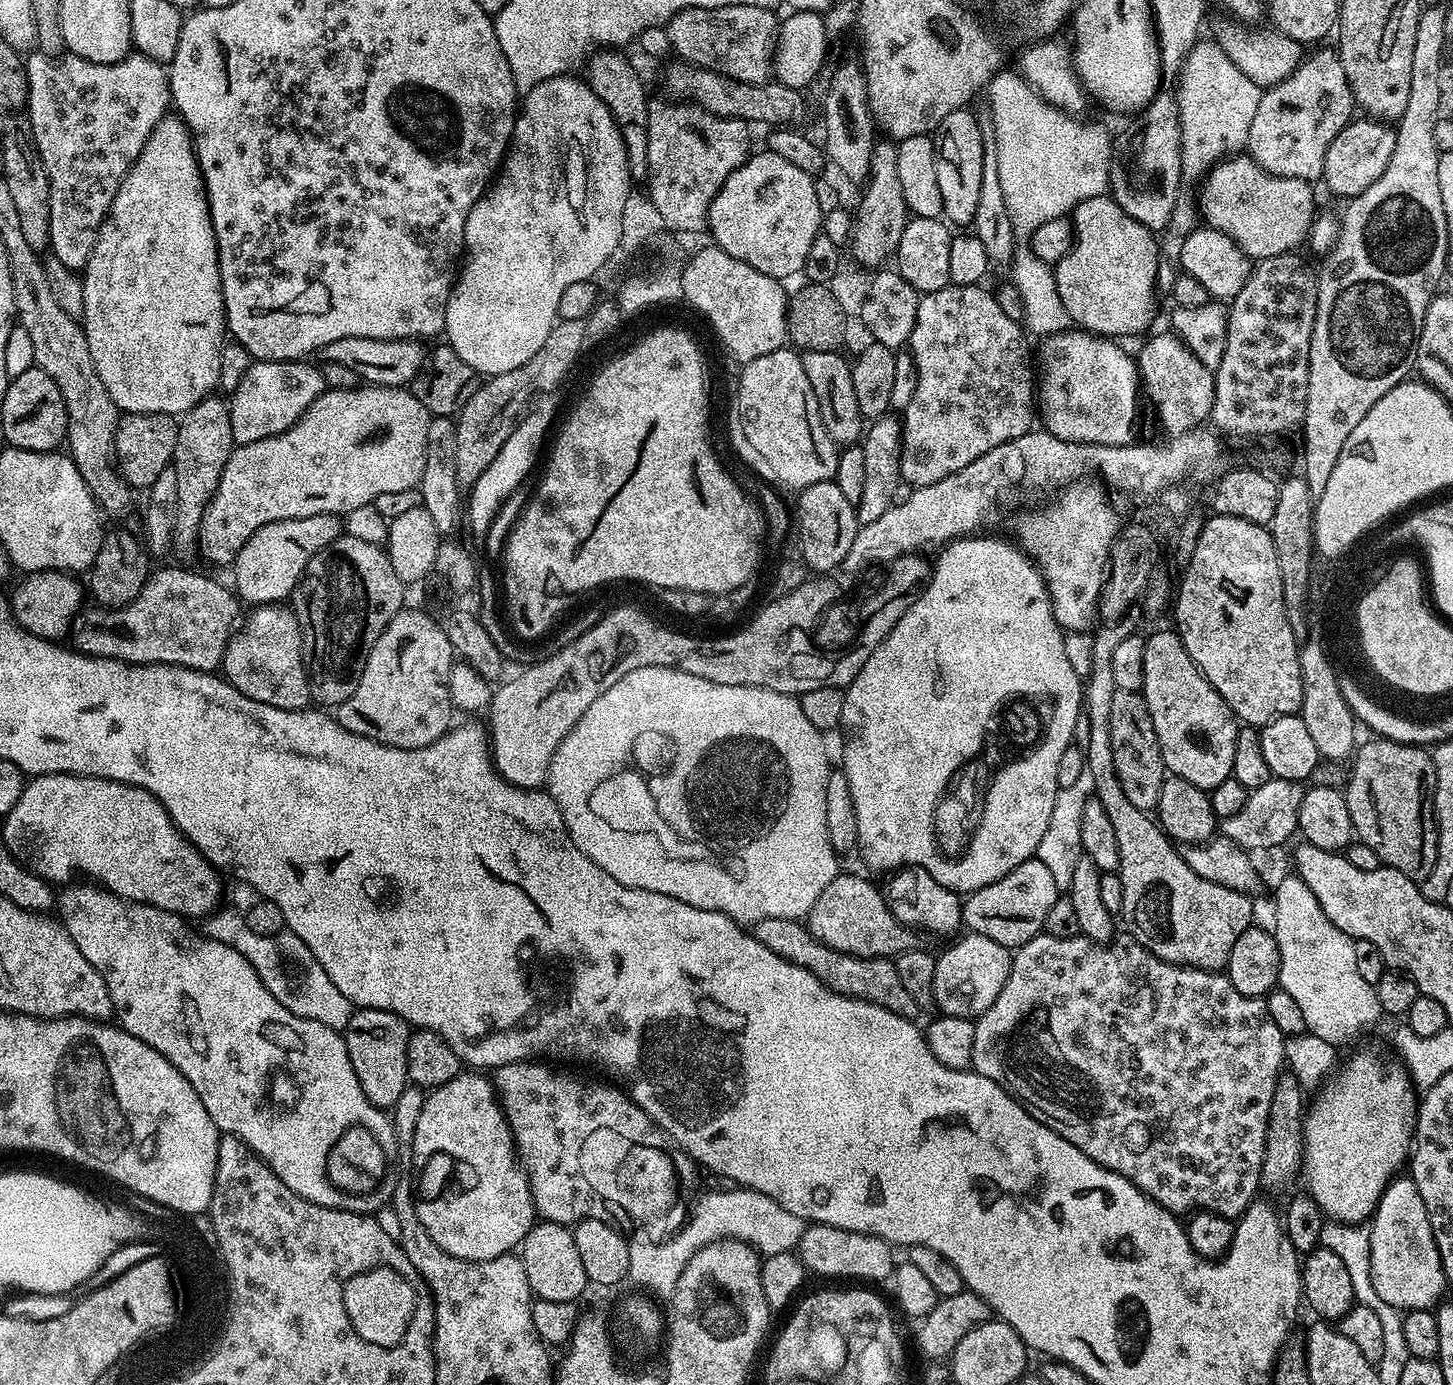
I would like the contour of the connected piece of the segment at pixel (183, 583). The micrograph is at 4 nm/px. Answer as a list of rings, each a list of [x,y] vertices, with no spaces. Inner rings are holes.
[[[160,568],[157,572],[155,569],[138,598],[126,606],[109,609],[103,606],[91,607],[85,607],[73,623],[71,635],[76,636],[75,651],[83,652],[86,656],[121,660],[123,664],[169,664],[210,673],[215,673],[223,665],[228,643],[242,620],[241,601],[229,585],[227,588],[188,568]]]

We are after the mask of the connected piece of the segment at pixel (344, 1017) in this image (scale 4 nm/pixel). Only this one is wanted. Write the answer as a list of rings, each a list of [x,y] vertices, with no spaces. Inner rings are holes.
[[[227,906],[207,917],[206,924],[208,937],[238,950],[238,954],[242,954],[242,958],[246,958],[246,962],[254,966],[266,990],[270,990],[270,994],[274,994],[274,998],[278,998],[278,1002],[282,1002],[286,1010],[290,1010],[295,1016],[310,1018],[314,1022],[322,1022],[322,1026],[337,1030],[342,1030],[350,1022],[354,1006],[346,998],[346,994],[342,994],[342,990],[338,990],[338,986],[330,982],[330,974],[322,970],[318,958],[314,958],[310,946],[306,946],[302,938],[287,930],[269,936],[254,934],[254,930],[250,930],[245,913],[235,912]]]

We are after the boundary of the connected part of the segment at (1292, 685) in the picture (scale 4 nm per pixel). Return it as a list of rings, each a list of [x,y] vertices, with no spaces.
[[[1209,515],[1204,521],[1190,568],[1179,580],[1175,631],[1179,632],[1200,672],[1232,707],[1237,721],[1248,726],[1263,726],[1279,716],[1297,715],[1302,706],[1301,645],[1294,630],[1290,630],[1290,618],[1286,618],[1282,573],[1278,571],[1278,554],[1274,550],[1271,531],[1263,524],[1246,522],[1246,518]]]

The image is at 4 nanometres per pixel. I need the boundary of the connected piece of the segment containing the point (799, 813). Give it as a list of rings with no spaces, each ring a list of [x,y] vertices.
[[[646,666],[628,672],[626,678],[614,682],[590,710],[578,718],[574,730],[558,746],[548,767],[546,791],[560,808],[570,838],[606,874],[618,878],[622,886],[650,890],[678,898],[698,910],[714,910],[726,914],[741,926],[755,926],[762,918],[800,920],[818,902],[818,896],[836,876],[841,875],[841,857],[830,842],[826,828],[826,778],[830,771],[825,733],[819,732],[802,714],[799,699],[784,692],[758,686],[722,686],[677,668]]]

